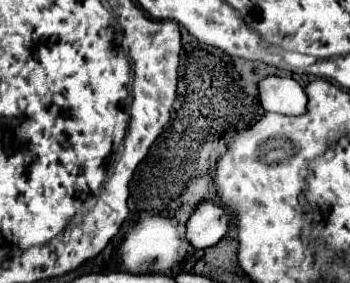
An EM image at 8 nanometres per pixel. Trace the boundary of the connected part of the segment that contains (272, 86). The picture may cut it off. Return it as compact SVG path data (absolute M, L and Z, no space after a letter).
M269 75L259 81L259 103L265 111L303 115L307 109L307 95L295 79Z

